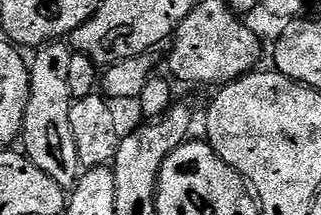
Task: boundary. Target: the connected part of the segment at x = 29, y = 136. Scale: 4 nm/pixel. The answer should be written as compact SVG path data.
M64 41L48 42L32 51L29 62L29 99L25 113L23 131L24 153L55 184L72 188L83 167L75 152L75 136L71 133L71 108L75 99L71 96L71 87L67 85L67 72L74 51Z

